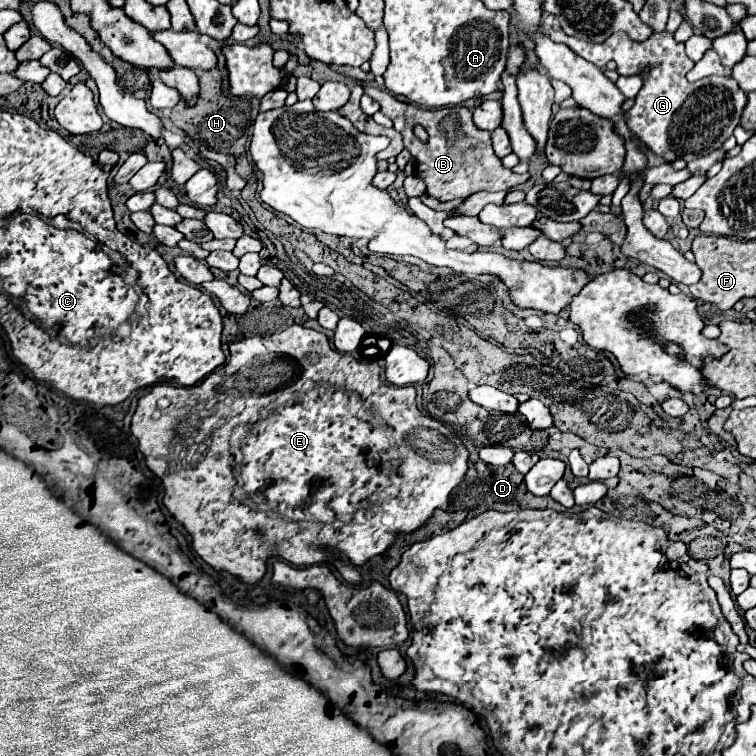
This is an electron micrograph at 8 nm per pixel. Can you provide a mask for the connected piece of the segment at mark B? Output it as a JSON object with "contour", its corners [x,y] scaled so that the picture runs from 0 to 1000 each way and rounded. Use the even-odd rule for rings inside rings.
{"contour":[[[480,112],[480,120],[504,139],[504,149],[520,157],[520,168],[533,176],[536,197],[552,210],[549,231],[554,231],[565,245],[565,258],[581,266],[599,266],[604,261],[620,261],[631,253],[673,253],[700,237],[700,229],[681,231],[676,224],[663,218],[663,210],[649,194],[649,176],[636,173],[626,165],[623,147],[618,142],[586,142],[586,144],[554,144],[544,136],[522,131],[517,123]],[[557,165],[567,184],[560,189],[549,181],[546,168]]]}

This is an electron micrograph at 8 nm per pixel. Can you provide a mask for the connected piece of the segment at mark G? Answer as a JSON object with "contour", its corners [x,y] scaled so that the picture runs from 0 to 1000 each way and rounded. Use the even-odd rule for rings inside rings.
{"contour":[[[716,33],[716,44],[724,44],[734,57],[747,57],[766,75],[782,81],[792,91],[800,89],[800,78],[813,78],[819,99],[845,99],[851,91],[858,91],[853,102],[853,115],[843,123],[840,139],[829,149],[829,165],[840,181],[845,181],[861,200],[880,208],[882,213],[893,213],[898,205],[906,213],[919,210],[922,205],[935,205],[951,197],[959,184],[970,179],[970,171],[980,160],[980,147],[985,142],[988,126],[980,120],[970,102],[940,99],[925,104],[922,110],[909,107],[911,91],[917,91],[917,81],[906,73],[906,60],[890,52],[890,44],[874,41],[864,44],[856,54],[837,54],[829,44],[811,44],[798,57],[769,54],[745,41],[721,38]]]}

